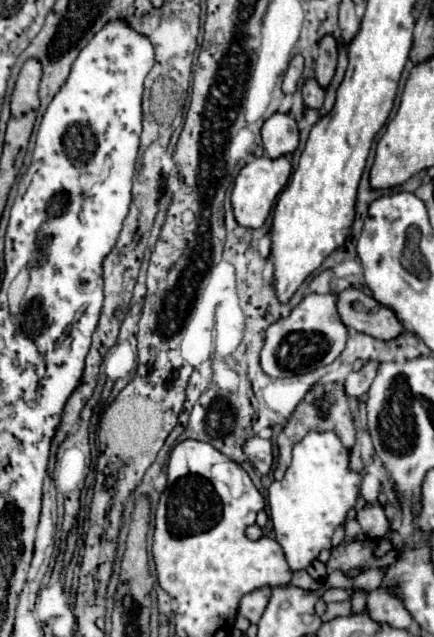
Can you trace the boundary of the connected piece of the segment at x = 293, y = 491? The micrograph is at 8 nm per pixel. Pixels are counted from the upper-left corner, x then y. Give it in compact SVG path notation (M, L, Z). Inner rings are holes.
M308 432L292 454L292 464L282 480L268 488L270 518L274 536L284 548L292 570L304 570L322 550L330 550L332 532L356 506L364 474L350 470L350 450L344 448L336 432Z

